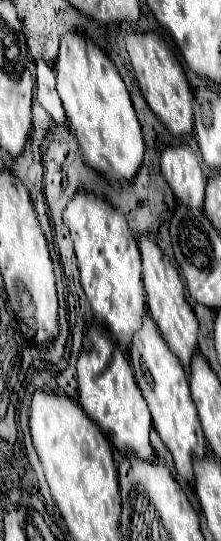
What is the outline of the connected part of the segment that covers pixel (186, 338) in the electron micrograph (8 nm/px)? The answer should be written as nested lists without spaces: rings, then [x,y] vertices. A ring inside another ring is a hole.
[[[154,233],[140,235],[138,249],[142,253],[142,283],[144,283],[144,291],[146,291],[146,299],[148,299],[148,313],[160,327],[162,337],[166,339],[170,349],[176,353],[176,357],[188,369],[190,357],[196,353],[196,345],[198,345],[198,319],[196,319],[192,307],[186,303],[180,273],[174,269],[170,259],[164,257],[162,249],[156,243]]]

